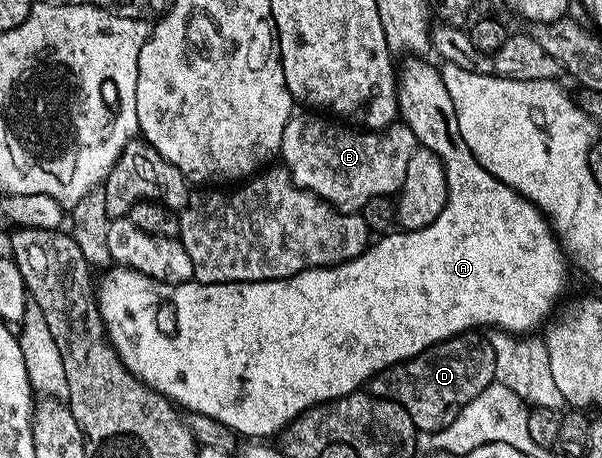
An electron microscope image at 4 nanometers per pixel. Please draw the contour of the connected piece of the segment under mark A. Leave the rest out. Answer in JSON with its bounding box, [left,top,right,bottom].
[94,58,570,438]

